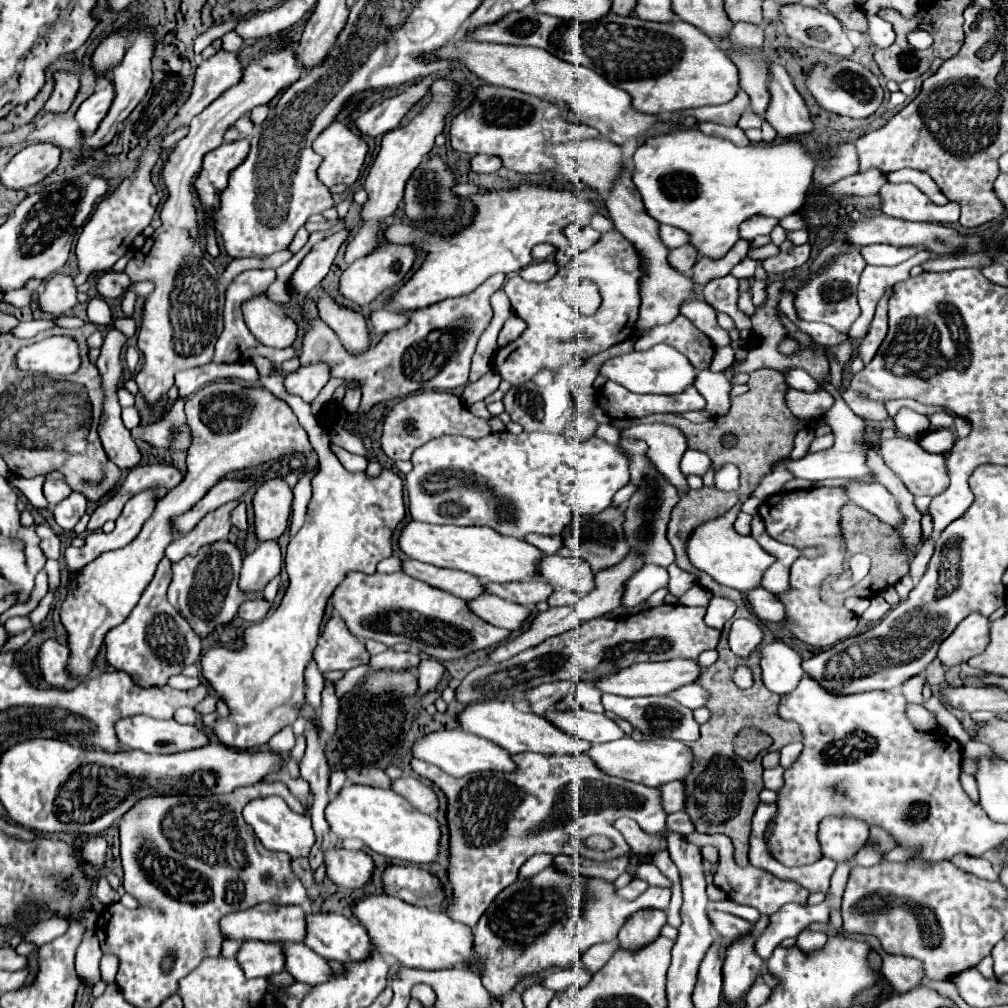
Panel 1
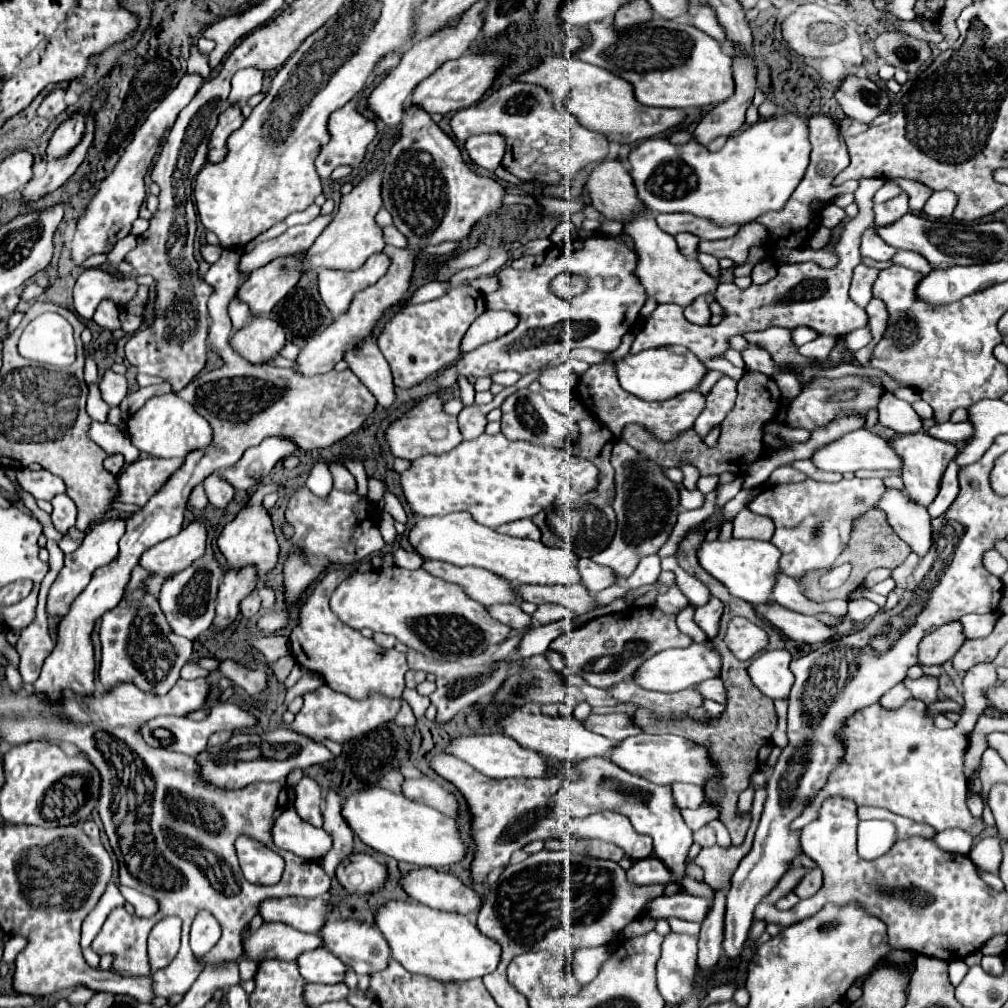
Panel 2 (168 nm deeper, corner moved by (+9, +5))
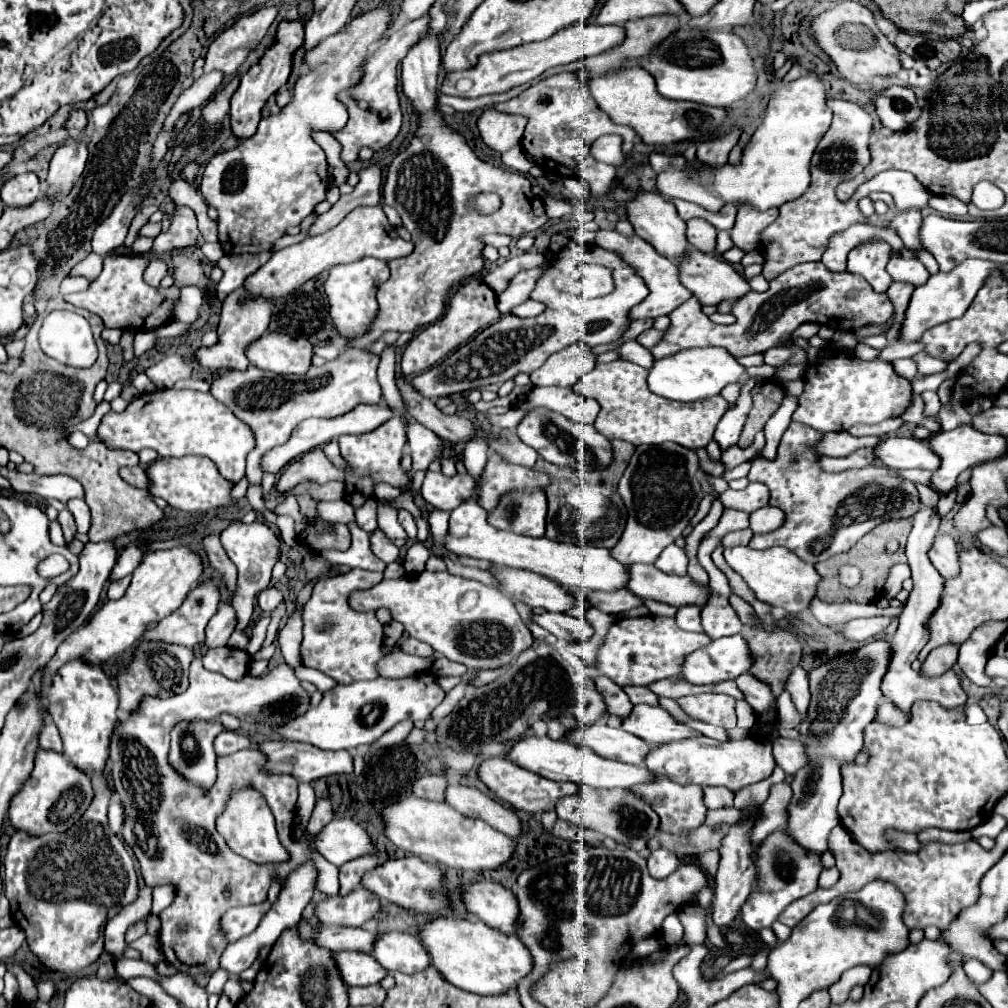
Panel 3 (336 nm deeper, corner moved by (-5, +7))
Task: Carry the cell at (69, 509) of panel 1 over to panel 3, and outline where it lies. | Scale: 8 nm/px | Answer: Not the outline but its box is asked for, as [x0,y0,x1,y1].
[67,499,91,533]

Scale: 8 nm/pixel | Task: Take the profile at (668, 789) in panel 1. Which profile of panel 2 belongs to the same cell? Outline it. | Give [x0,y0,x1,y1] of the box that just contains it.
[671,783,705,809]

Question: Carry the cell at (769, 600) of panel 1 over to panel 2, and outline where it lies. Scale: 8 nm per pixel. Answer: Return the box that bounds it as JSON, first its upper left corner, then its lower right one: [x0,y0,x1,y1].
[761,603,853,643]

